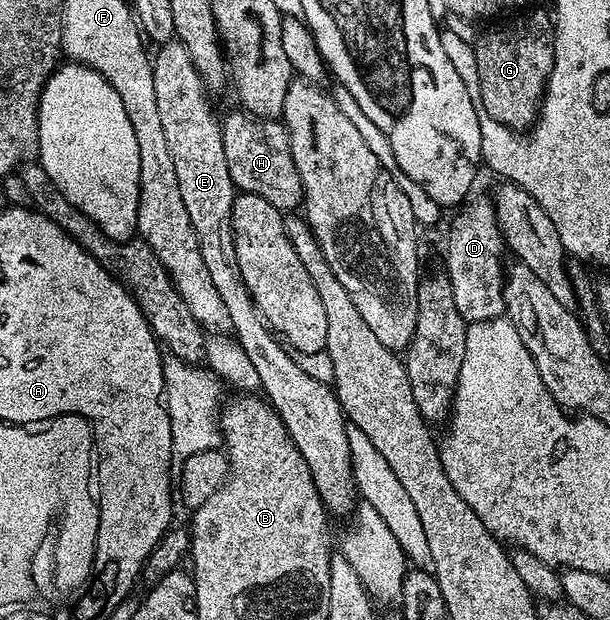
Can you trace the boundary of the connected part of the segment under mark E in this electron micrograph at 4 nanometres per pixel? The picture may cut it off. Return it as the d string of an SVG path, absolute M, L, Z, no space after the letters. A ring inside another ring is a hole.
M170 43L162 44L156 51L157 57L155 53L152 58L155 99L159 106L159 119L163 122L163 135L171 151L171 163L175 163L179 195L183 195L183 207L187 207L191 227L195 227L198 247L203 251L203 264L211 274L211 283L215 283L219 299L223 299L227 313L231 315L232 334L259 375L260 392L277 410L295 447L299 447L299 455L303 455L303 463L307 463L311 479L315 479L315 487L326 510L335 517L345 517L349 512L350 516L359 505L359 486L353 474L345 413L330 386L319 383L319 379L311 379L307 371L299 368L293 353L265 324L264 317L247 291L247 283L243 283L243 275L235 259L231 223L235 186L231 173L227 171L227 155L223 155L221 121L209 106L210 94L185 48L180 43Z

